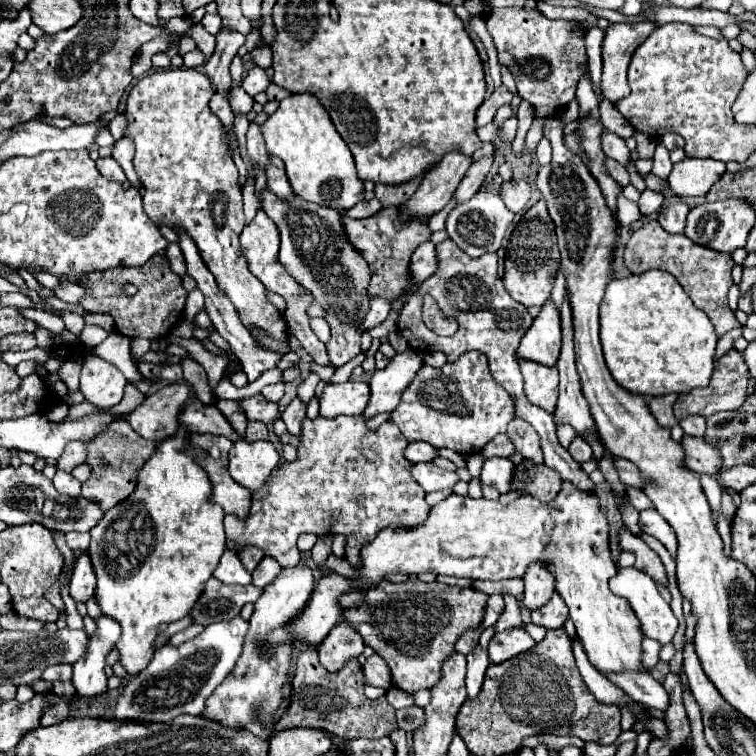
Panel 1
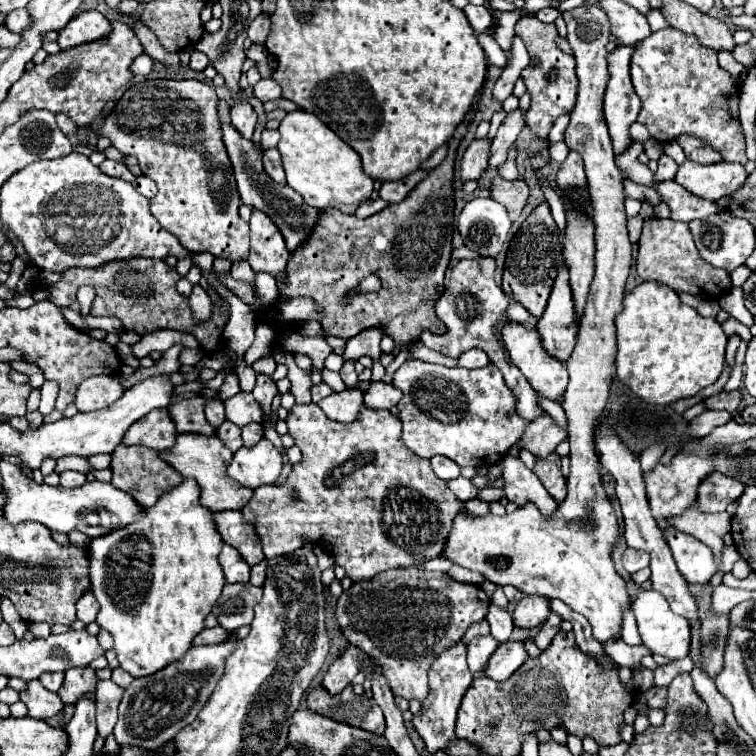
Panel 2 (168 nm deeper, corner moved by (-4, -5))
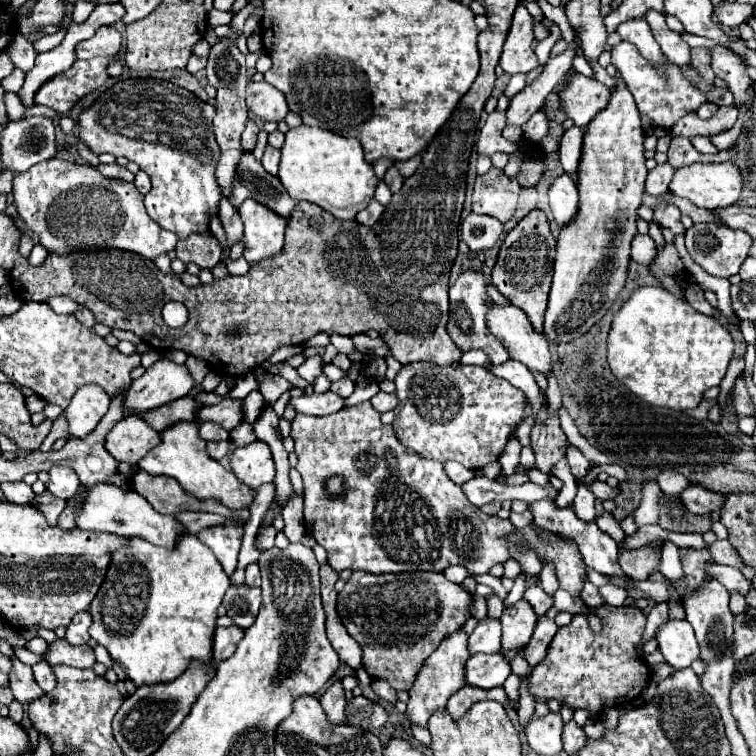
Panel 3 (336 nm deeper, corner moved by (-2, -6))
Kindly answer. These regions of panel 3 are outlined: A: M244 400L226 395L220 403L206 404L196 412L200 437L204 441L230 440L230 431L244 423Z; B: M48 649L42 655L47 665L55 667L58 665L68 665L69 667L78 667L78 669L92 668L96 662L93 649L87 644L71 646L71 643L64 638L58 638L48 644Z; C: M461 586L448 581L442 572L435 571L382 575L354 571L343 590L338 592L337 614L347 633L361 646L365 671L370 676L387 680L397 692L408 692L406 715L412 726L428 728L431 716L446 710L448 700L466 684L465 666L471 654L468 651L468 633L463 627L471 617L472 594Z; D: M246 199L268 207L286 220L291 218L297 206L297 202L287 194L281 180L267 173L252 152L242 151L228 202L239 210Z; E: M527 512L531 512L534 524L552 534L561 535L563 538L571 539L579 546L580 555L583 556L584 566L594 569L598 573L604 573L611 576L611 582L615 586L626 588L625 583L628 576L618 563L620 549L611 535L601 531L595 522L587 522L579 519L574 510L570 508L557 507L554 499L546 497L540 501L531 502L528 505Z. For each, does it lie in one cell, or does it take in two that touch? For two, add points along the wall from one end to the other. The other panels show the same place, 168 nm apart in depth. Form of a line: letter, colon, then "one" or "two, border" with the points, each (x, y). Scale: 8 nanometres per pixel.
A: two, border (199, 422), (214, 421), (229, 432)
B: one
C: two, border (462, 628), (449, 634), (424, 660), (409, 691)
D: one
E: one

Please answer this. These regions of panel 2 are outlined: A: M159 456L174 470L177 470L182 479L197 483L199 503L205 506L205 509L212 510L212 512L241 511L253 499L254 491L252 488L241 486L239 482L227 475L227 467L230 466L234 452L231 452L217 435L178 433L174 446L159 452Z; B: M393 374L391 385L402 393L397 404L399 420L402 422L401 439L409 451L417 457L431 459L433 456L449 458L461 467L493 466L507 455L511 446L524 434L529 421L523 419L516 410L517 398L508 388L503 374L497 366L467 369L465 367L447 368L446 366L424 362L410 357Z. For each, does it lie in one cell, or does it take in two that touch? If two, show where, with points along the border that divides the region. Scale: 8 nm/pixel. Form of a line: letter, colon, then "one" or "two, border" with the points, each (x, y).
A: one
B: one

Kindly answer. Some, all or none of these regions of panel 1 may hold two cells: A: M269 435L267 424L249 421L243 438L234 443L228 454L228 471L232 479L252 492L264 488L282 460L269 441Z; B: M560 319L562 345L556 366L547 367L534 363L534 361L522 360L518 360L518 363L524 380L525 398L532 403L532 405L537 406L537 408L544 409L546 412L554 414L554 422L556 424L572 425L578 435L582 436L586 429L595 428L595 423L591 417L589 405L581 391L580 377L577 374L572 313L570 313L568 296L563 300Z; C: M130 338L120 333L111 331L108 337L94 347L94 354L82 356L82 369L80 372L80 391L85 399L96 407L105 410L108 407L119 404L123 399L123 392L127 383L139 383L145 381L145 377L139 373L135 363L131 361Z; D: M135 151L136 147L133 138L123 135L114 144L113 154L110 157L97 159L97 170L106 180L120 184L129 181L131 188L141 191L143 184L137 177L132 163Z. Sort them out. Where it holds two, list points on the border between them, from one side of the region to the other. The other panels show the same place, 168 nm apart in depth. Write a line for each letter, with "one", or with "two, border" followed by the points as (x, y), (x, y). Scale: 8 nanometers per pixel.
A: two, border (243, 437), (248, 442), (254, 440), (268, 441)
B: two, border (556, 366), (557, 400), (554, 413)
C: two, border (94, 354), (108, 360), (128, 381)
D: two, border (110, 157), (118, 163), (126, 180)

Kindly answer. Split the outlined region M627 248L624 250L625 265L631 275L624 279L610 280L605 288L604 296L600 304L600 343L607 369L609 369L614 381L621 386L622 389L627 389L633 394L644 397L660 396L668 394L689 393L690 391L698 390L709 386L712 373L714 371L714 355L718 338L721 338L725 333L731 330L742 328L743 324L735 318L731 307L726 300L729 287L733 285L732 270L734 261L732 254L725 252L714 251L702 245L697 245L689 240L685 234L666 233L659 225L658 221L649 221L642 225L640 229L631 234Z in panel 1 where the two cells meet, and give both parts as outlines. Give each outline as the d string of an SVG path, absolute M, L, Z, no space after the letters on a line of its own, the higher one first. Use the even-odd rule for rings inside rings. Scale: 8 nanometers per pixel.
M656 220L649 221L632 233L626 247L623 259L625 259L625 265L631 274L645 273L649 270L671 273L696 307L707 314L717 338L721 338L731 330L742 328L743 324L735 318L726 300L729 287L734 283L732 254L697 245L685 234L666 233Z
M649 270L610 280L600 304L600 343L614 381L644 397L689 393L709 386L718 338L702 309L698 309L671 273Z

